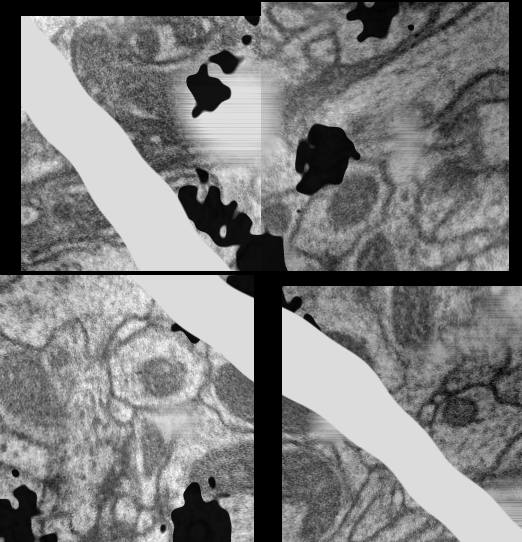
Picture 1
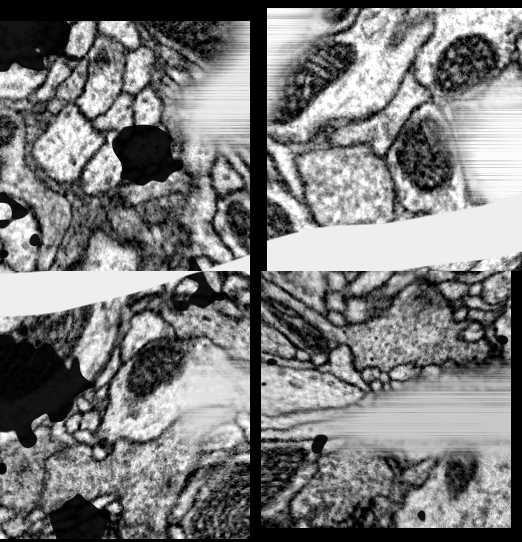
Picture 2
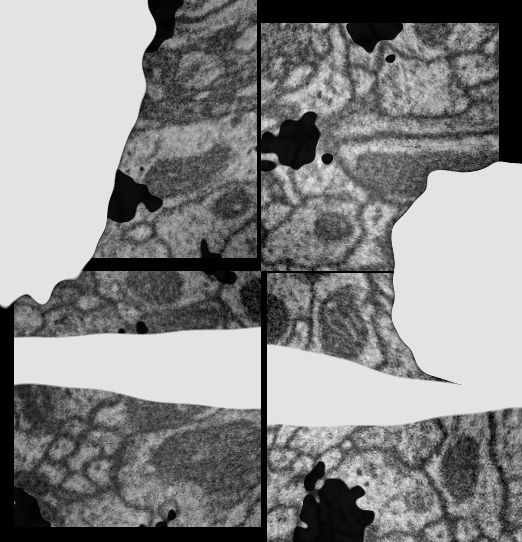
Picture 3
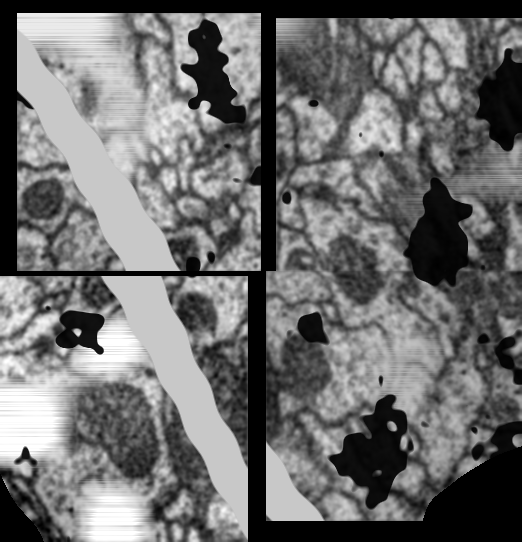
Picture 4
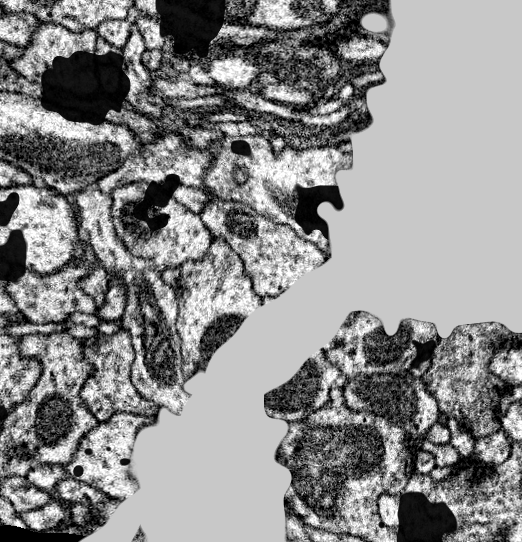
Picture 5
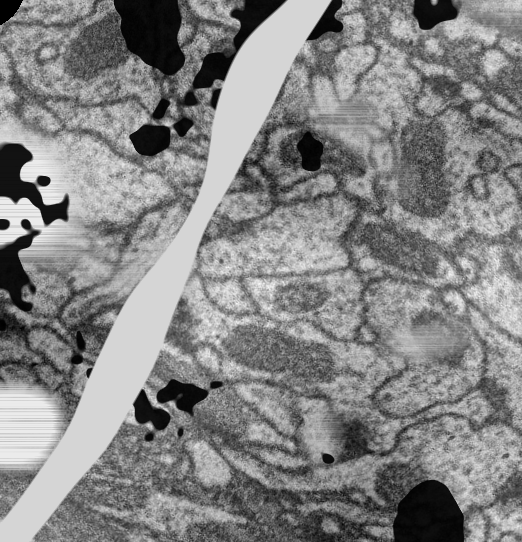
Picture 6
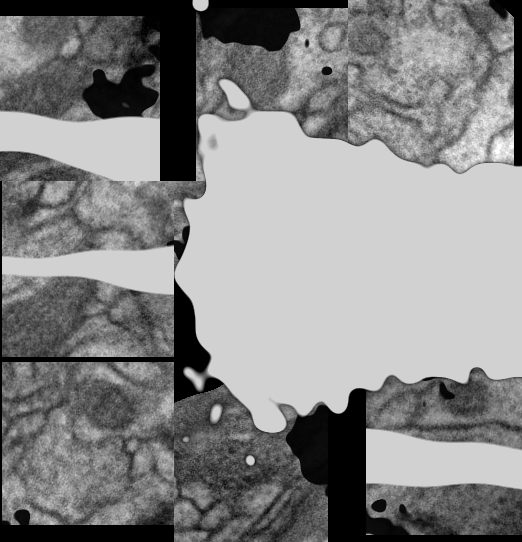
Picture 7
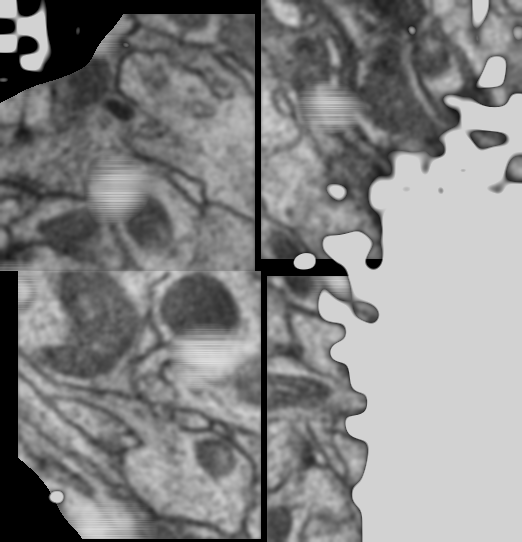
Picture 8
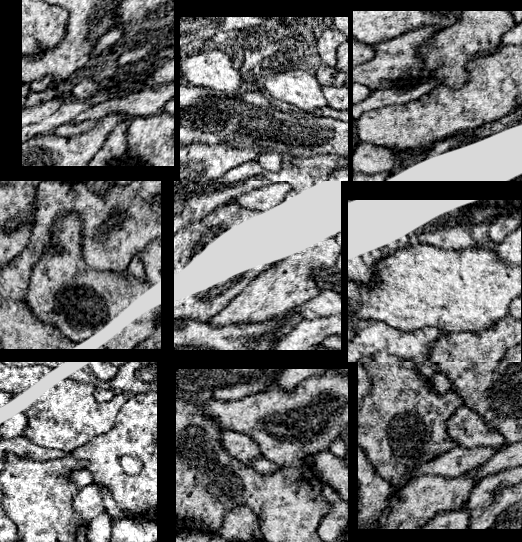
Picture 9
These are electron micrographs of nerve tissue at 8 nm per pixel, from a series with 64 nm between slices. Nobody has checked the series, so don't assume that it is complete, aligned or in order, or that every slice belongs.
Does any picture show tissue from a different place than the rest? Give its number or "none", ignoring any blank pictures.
2

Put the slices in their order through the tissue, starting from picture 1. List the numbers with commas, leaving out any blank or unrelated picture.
1, 8, 5, 3, 4, 7, 6, 9

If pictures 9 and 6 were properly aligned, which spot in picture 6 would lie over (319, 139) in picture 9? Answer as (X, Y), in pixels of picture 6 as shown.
(105, 326)

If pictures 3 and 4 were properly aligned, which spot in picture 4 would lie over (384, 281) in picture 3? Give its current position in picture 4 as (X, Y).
(200, 182)

